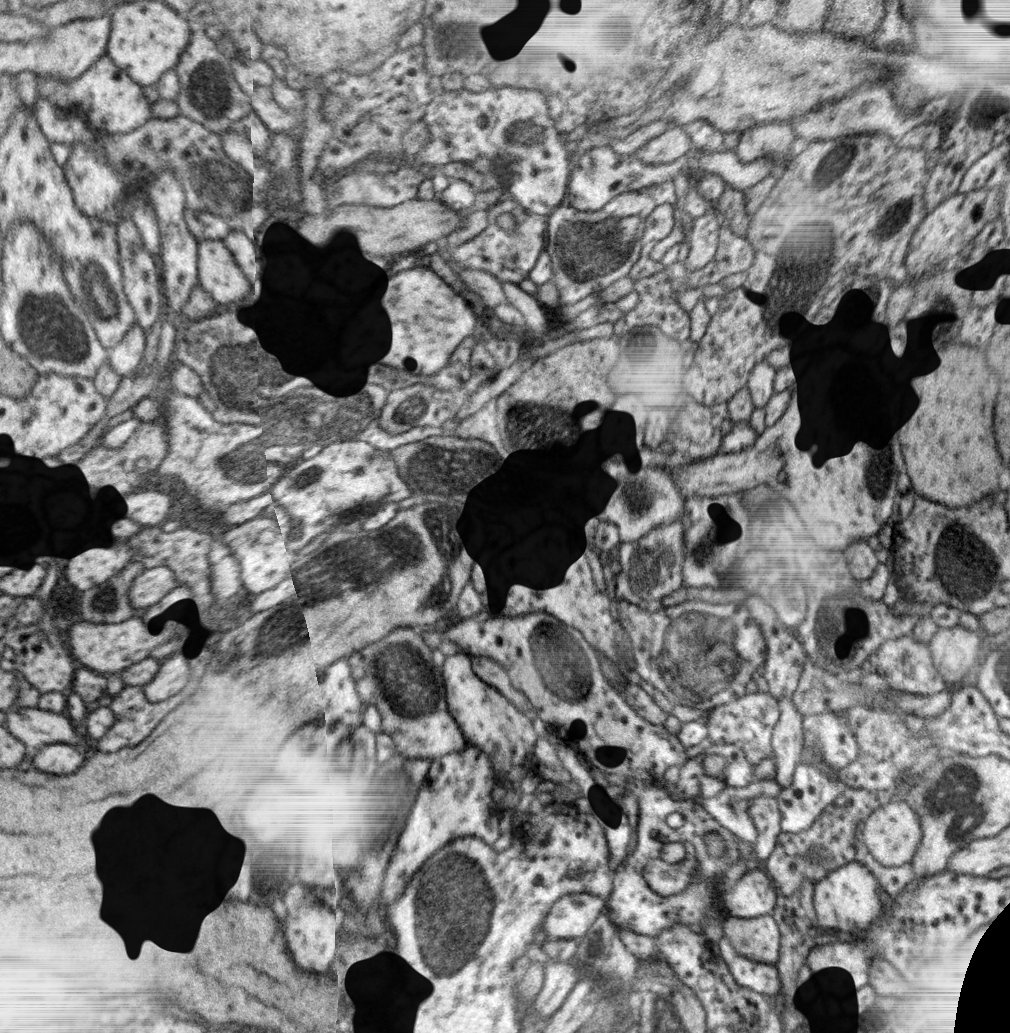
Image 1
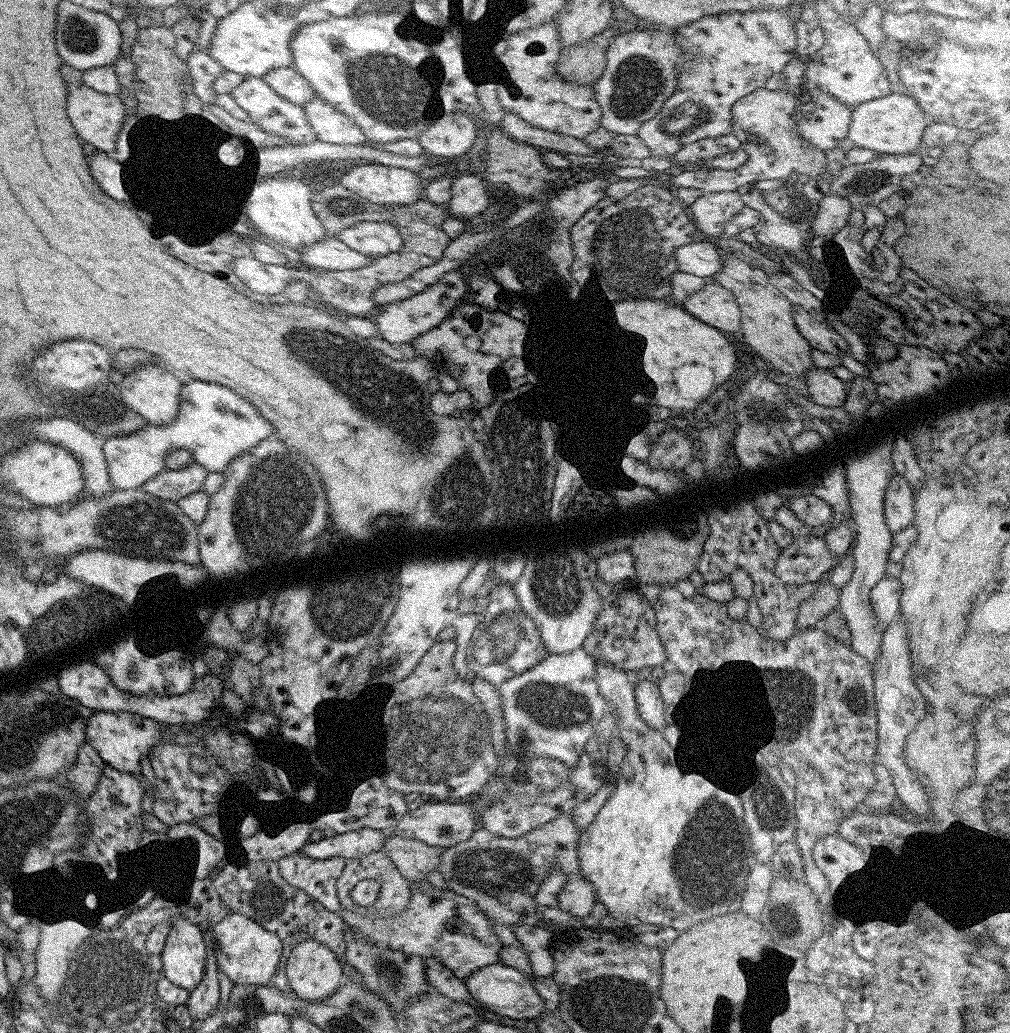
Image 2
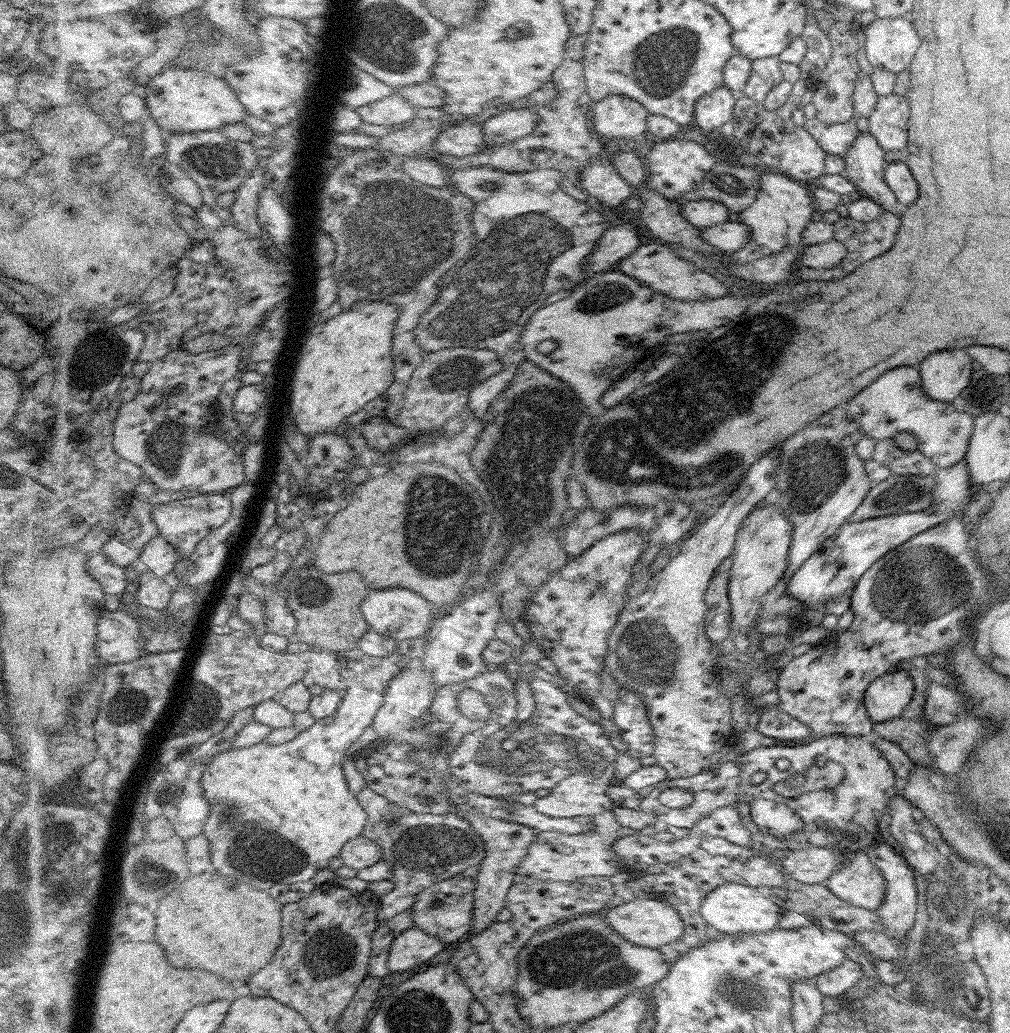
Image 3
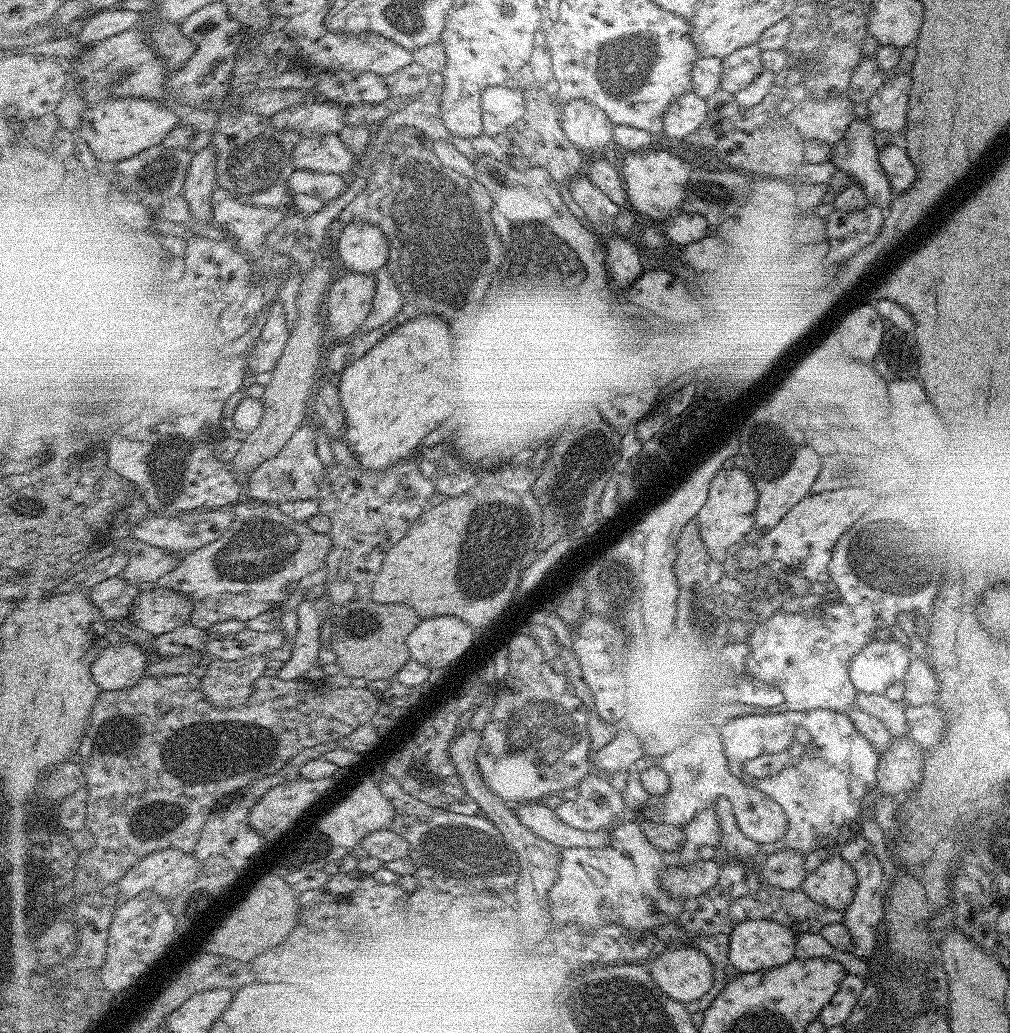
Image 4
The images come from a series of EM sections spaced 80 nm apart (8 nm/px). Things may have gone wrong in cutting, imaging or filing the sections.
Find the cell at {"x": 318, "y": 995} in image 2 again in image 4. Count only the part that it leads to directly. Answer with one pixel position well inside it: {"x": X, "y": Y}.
{"x": 683, "y": 976}

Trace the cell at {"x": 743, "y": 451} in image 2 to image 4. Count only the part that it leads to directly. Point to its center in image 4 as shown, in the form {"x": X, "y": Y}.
{"x": 295, "y": 474}

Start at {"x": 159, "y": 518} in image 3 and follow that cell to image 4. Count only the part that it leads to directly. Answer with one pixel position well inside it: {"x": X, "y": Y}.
{"x": 185, "y": 533}

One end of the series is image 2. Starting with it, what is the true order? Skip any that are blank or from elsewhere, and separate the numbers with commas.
2, 1, 3, 4

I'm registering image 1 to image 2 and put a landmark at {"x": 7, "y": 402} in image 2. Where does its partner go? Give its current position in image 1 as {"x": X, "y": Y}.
{"x": 245, "y": 966}

